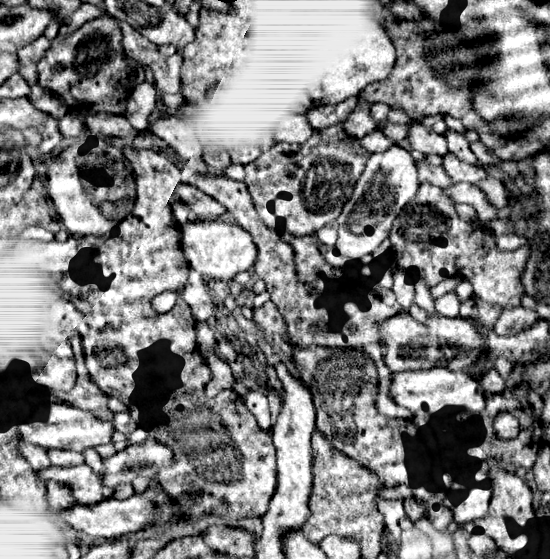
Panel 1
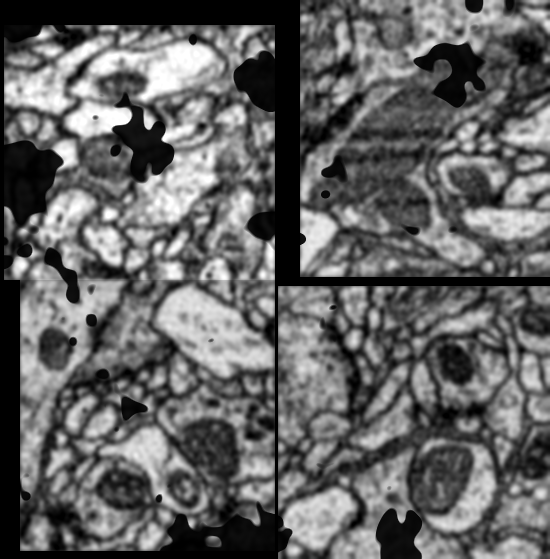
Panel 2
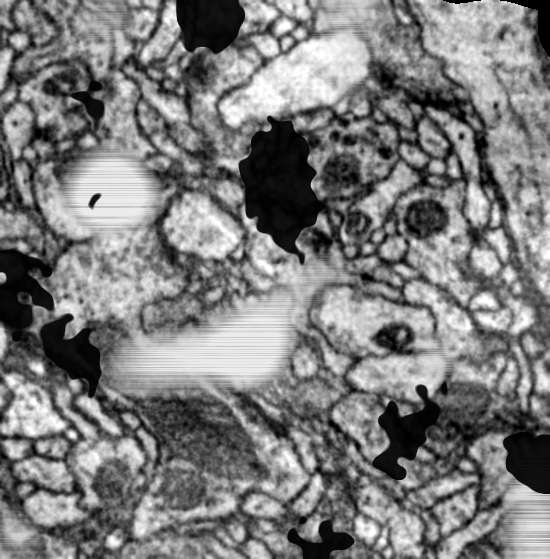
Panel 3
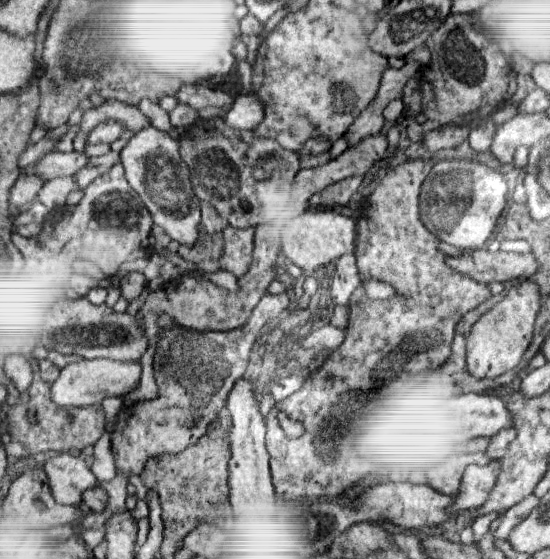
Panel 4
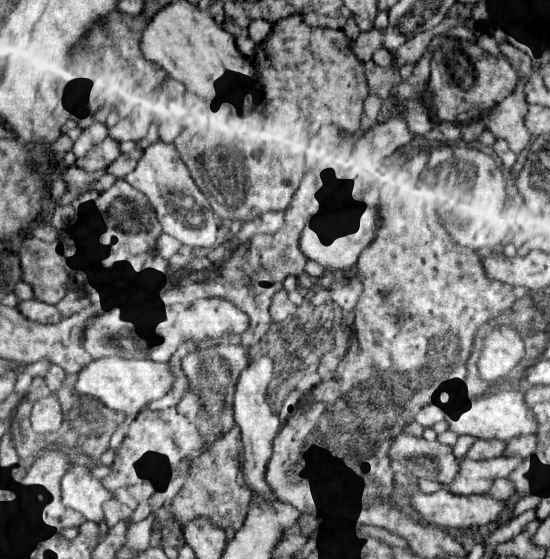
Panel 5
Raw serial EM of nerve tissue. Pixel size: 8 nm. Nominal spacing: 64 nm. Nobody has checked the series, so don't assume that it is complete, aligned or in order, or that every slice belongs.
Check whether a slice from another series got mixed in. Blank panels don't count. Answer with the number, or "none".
none

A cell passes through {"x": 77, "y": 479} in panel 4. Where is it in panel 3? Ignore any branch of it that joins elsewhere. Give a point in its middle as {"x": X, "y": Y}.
{"x": 452, "y": 513}

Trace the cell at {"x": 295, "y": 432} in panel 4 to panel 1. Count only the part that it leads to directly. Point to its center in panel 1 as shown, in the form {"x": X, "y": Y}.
{"x": 257, "y": 405}

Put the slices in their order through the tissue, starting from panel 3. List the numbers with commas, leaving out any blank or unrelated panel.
3, 2, 5, 1, 4

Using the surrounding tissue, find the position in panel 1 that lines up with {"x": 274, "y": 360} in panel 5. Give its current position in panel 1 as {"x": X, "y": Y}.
{"x": 275, "y": 369}

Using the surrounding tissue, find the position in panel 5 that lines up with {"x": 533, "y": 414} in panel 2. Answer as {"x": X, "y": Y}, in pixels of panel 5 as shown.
{"x": 542, "y": 124}

